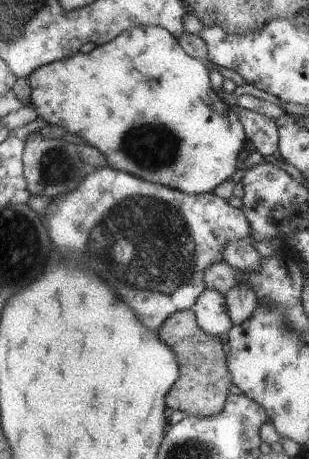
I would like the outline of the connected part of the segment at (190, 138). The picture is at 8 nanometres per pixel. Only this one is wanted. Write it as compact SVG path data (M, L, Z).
M139 26L121 31L88 53L75 52L41 65L26 78L30 87L29 106L35 113L47 125L63 127L95 147L113 169L191 194L212 192L236 169L237 153L246 141L243 125L211 89L204 62L184 53L175 37L162 27Z

